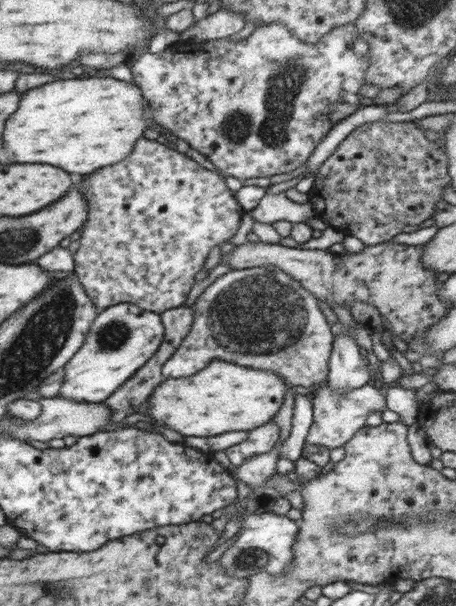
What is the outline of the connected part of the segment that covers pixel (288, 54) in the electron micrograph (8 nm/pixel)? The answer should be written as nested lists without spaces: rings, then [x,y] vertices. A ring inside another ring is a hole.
[[[352,23],[343,26],[335,26],[329,35],[321,38],[317,44],[305,44],[290,32],[289,29],[281,24],[266,24],[265,28],[255,28],[249,36],[243,40],[230,40],[228,37],[223,39],[208,40],[201,43],[179,41],[169,49],[158,54],[149,54],[141,52],[135,55],[128,64],[133,81],[138,88],[142,89],[143,97],[147,99],[150,116],[154,122],[175,136],[183,140],[197,153],[203,155],[210,163],[219,170],[220,175],[232,176],[243,183],[251,183],[256,178],[267,178],[273,174],[285,174],[291,172],[301,164],[305,163],[313,154],[314,148],[318,146],[326,132],[334,124],[349,116],[360,107],[361,98],[357,91],[366,79],[367,56],[372,53],[370,47],[367,47],[362,38],[355,32]]]

